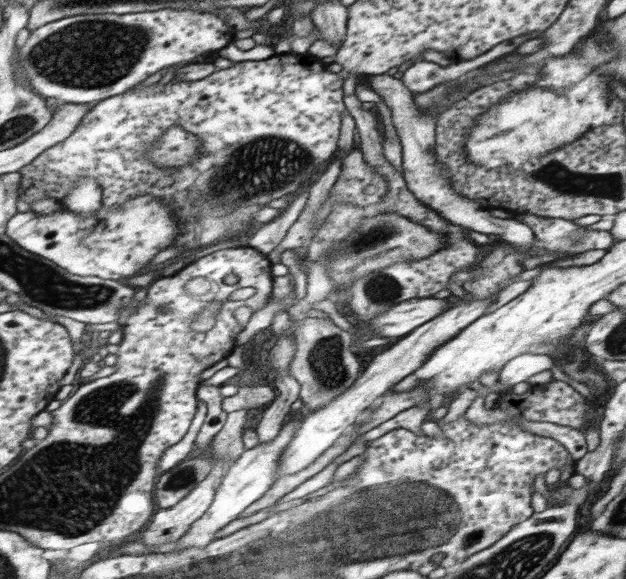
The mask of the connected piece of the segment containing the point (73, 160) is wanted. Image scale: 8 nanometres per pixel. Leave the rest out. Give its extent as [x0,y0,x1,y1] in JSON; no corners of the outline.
[20,54,345,255]

